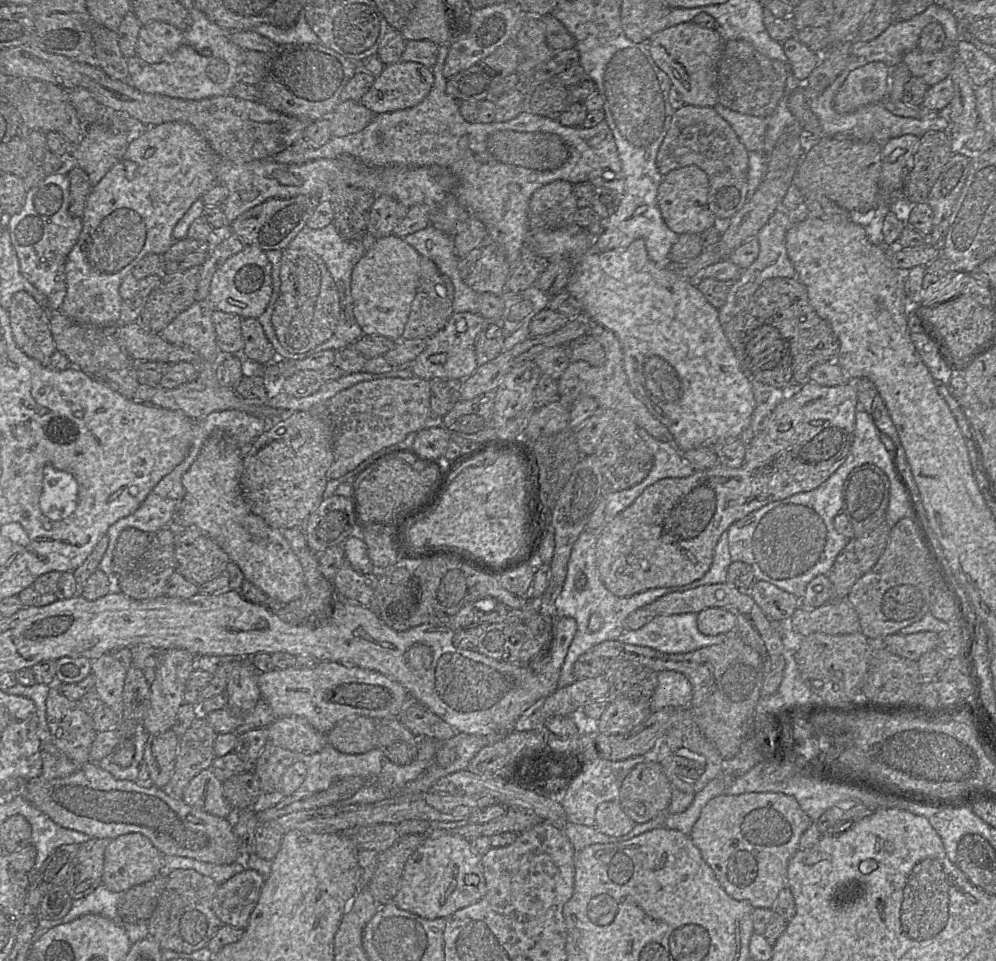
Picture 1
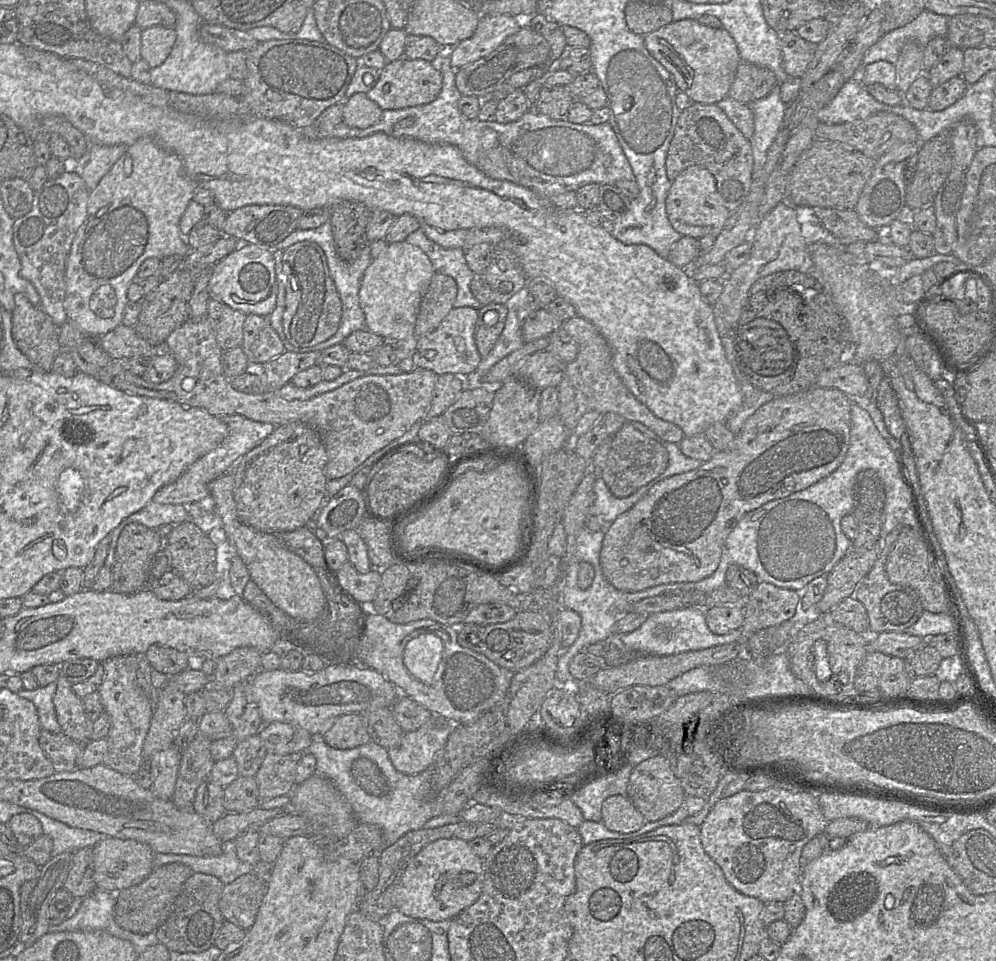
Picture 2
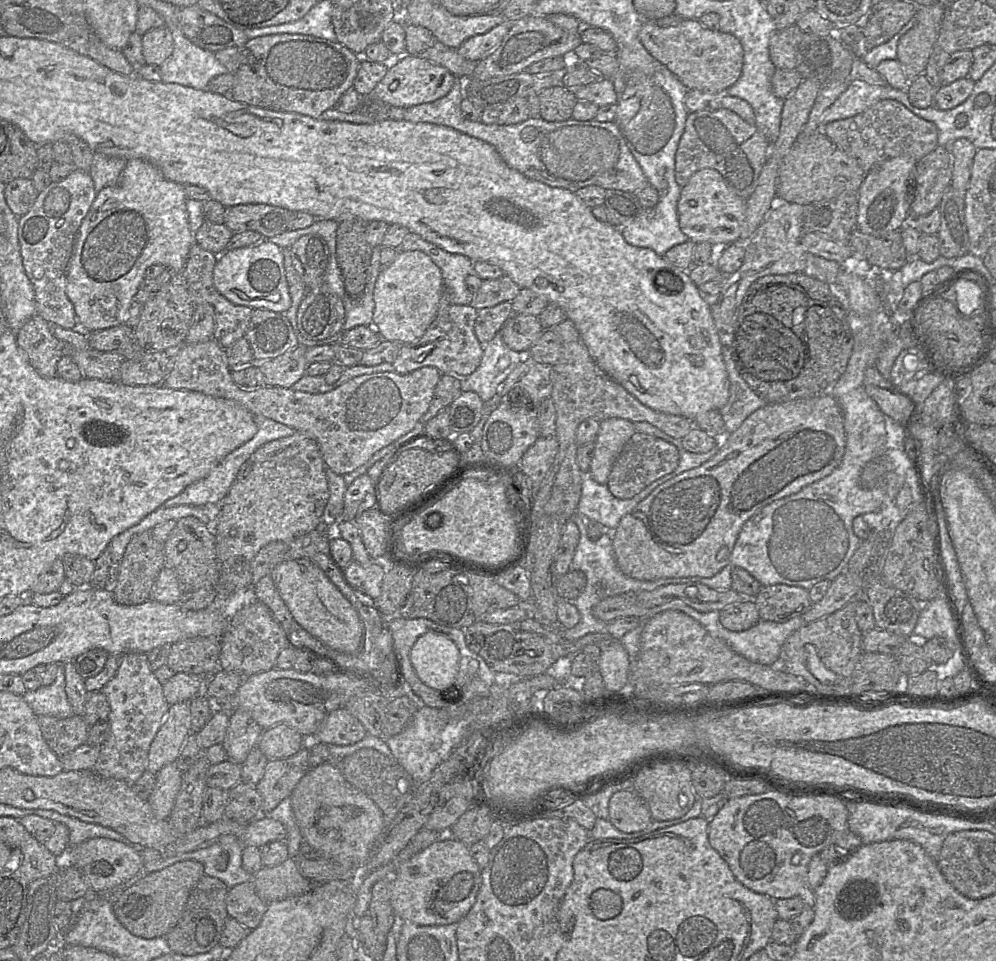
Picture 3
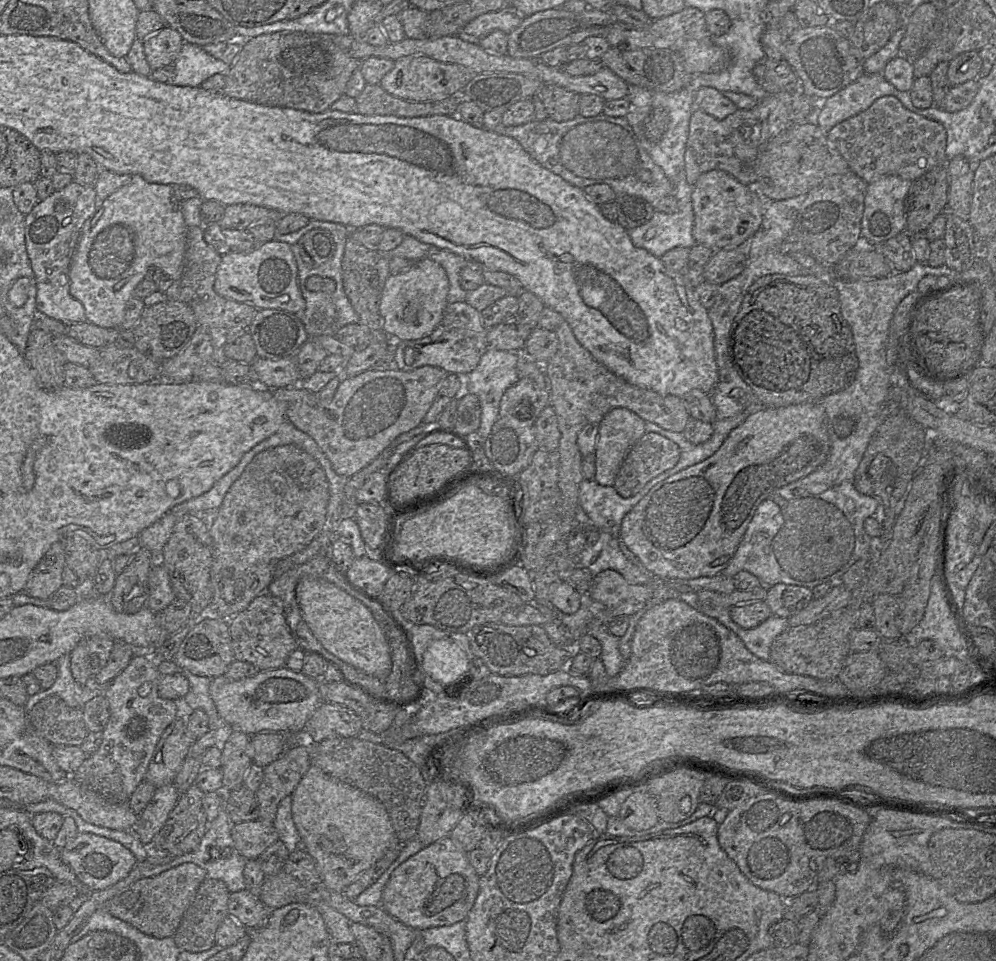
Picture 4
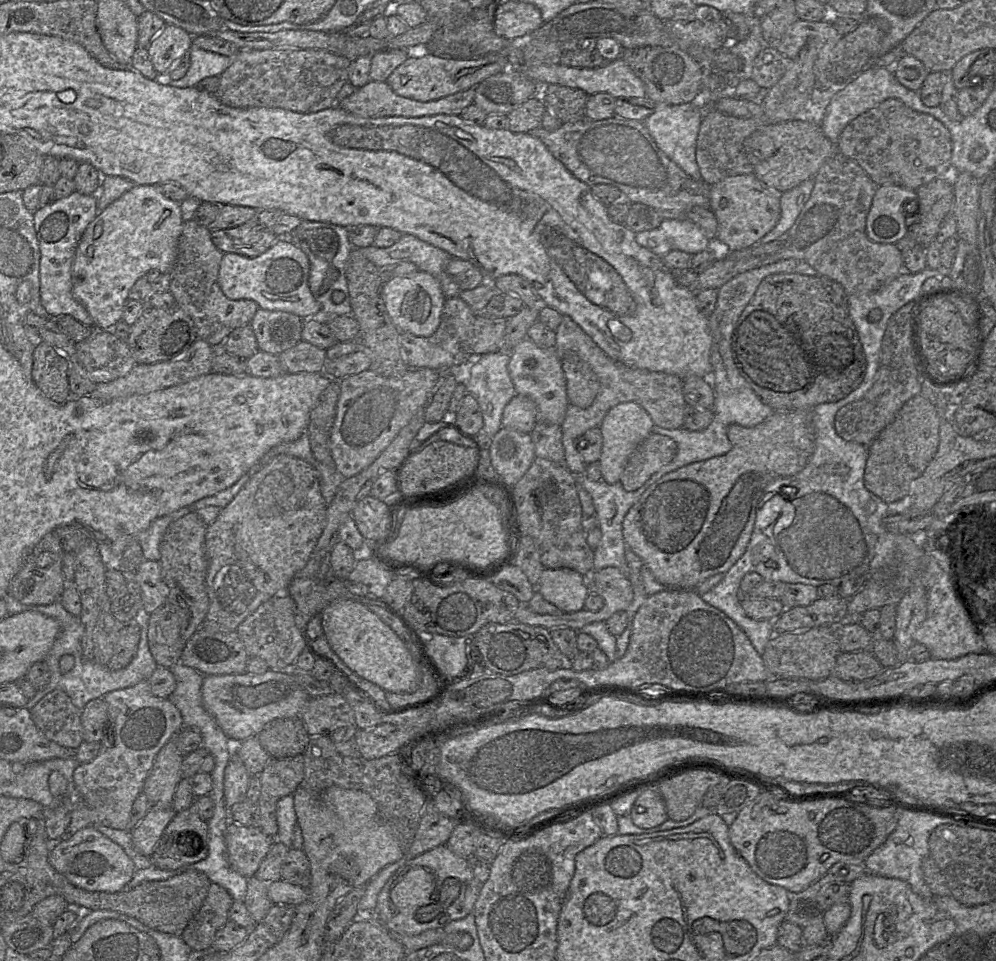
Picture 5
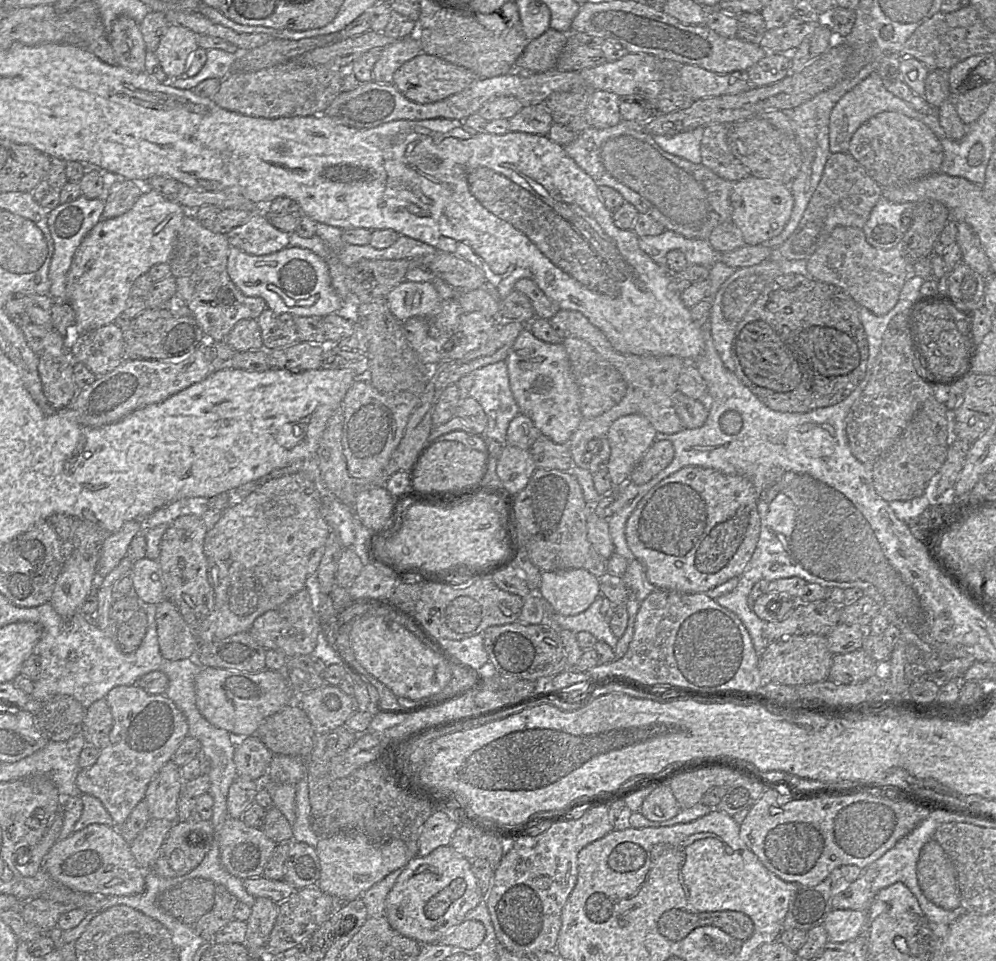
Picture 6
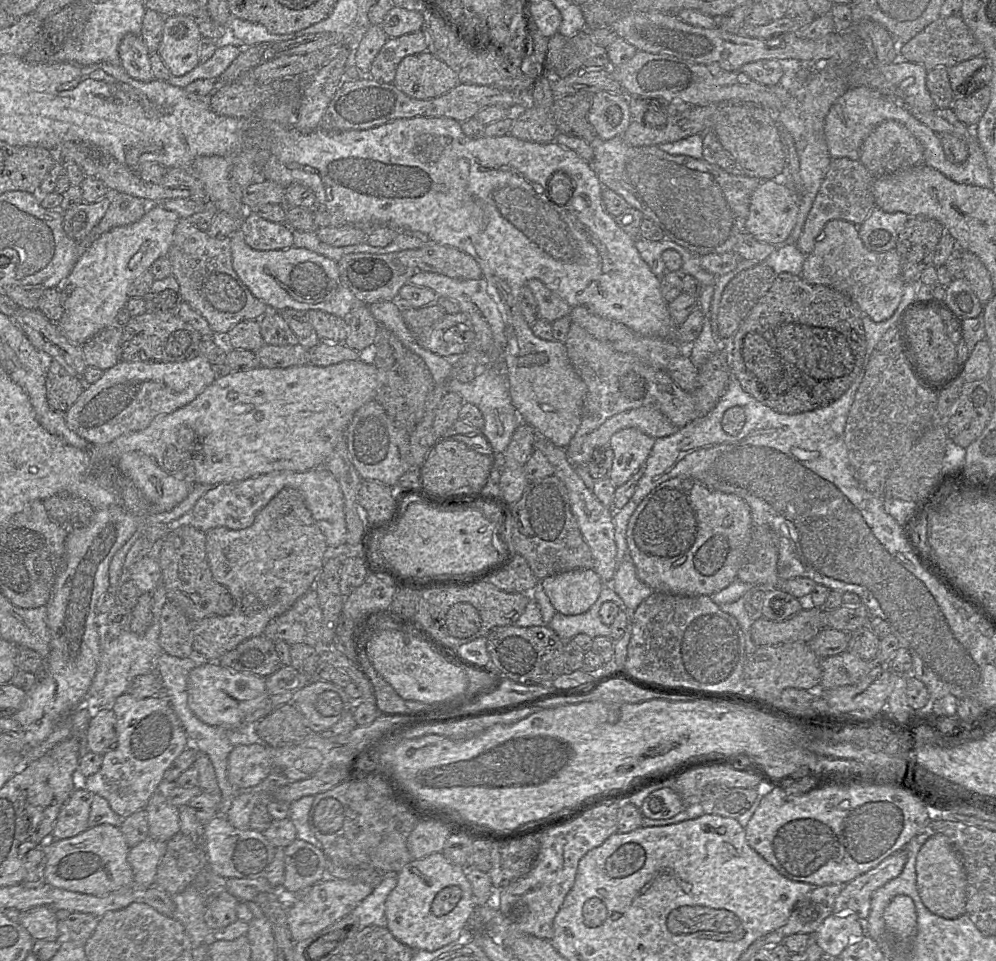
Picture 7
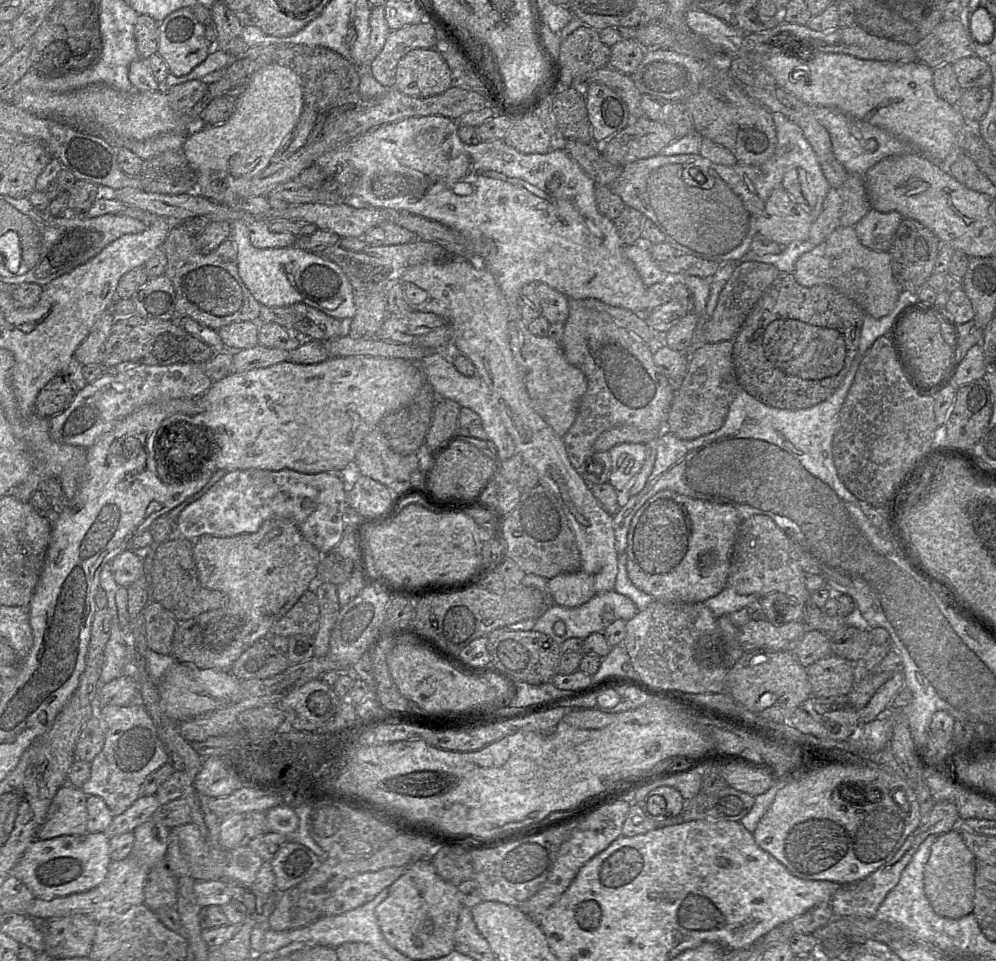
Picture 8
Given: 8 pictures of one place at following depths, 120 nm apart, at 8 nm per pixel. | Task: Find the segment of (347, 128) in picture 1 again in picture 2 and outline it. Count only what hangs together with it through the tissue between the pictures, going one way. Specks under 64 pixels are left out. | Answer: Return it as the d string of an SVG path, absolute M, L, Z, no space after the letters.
M357 92L343 102L343 121L349 127L367 128L379 122L382 109L367 97L366 93Z

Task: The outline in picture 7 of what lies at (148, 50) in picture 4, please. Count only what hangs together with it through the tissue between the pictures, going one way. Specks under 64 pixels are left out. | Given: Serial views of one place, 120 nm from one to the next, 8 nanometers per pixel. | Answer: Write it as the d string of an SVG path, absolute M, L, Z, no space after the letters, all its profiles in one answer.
M189 16L165 17L163 37L157 54L171 76L181 77L197 67L202 36L198 21Z

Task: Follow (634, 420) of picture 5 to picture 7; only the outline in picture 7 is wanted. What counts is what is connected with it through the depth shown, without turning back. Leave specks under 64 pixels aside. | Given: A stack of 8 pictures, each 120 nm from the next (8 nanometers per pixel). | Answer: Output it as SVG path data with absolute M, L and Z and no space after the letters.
M625 428L612 435L609 446L613 451L613 461L609 478L615 487L625 484L631 476L644 465L649 457L655 439L636 428Z

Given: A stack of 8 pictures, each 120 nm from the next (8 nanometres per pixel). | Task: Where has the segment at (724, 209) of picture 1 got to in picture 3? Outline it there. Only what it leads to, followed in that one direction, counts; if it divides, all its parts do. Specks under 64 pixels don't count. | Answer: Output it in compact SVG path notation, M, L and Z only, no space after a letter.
M728 109L689 112L675 153L675 180L683 187L696 171L714 169L721 174L732 193L748 199L756 188L771 146L754 124L748 124Z

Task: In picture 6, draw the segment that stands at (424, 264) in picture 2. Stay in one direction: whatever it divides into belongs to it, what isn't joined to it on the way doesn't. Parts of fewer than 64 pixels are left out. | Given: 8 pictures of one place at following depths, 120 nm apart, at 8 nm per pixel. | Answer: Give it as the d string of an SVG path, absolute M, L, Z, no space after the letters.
M404 280L393 288L386 300L393 316L400 322L422 316L429 320L429 336L437 338L440 331L434 325L438 313L440 297L431 282L411 282Z

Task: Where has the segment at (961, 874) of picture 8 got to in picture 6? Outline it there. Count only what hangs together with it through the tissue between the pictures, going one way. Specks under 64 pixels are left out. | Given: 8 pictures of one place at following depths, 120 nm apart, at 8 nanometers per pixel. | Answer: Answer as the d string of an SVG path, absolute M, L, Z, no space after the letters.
M933 838L920 851L916 874L927 899L946 910L961 909L955 867Z

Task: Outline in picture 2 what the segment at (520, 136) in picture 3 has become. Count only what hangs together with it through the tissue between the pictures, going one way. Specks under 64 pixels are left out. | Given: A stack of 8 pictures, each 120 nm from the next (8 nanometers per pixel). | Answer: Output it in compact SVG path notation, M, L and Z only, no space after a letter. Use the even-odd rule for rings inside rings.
M442 47L437 65L442 73L441 92L432 102L402 109L382 110L382 118L367 128L349 127L340 123L330 130L318 129L314 124L301 127L302 134L312 140L320 138L362 138L383 132L393 137L409 137L426 143L450 144L458 147L467 162L485 175L507 180L526 187L542 198L596 183L615 185L620 180L634 180L631 165L625 156L617 136L610 125L577 124L568 120L552 119L549 116L528 110L518 120L508 123L468 119L458 108L461 94L455 84L456 70L451 66L451 49ZM414 117L412 126L396 129L395 124L405 118Z

